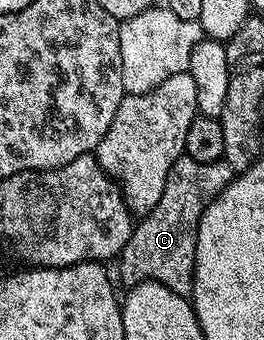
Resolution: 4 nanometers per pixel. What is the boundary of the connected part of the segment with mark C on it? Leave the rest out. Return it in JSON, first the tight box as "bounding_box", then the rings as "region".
{"bounding_box":[119,154,233,296],"region":[[[181,154],[168,171],[162,201],[158,201],[151,213],[133,226],[130,241],[126,241],[126,249],[119,253],[120,275],[125,279],[125,284],[158,282],[174,289],[174,293],[191,296],[200,218],[212,200],[218,198],[226,185],[232,183],[233,178],[232,166],[223,159],[203,163]]]}

